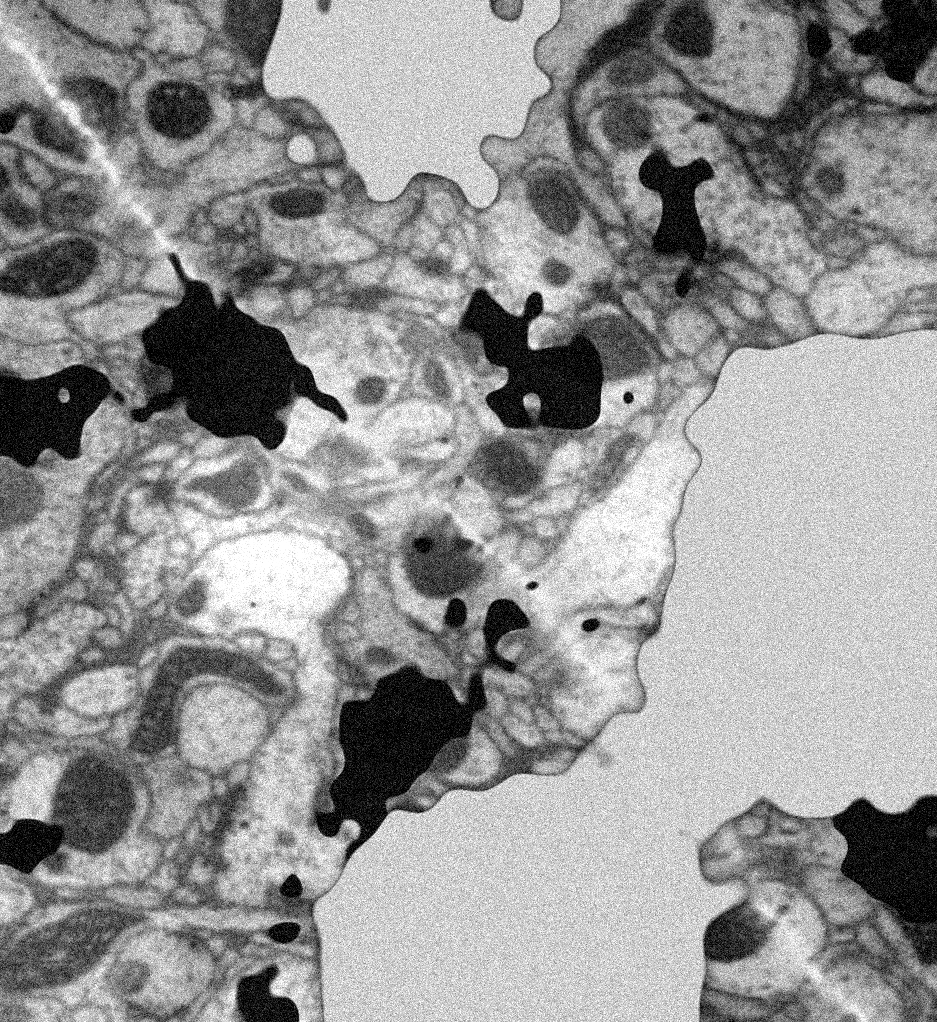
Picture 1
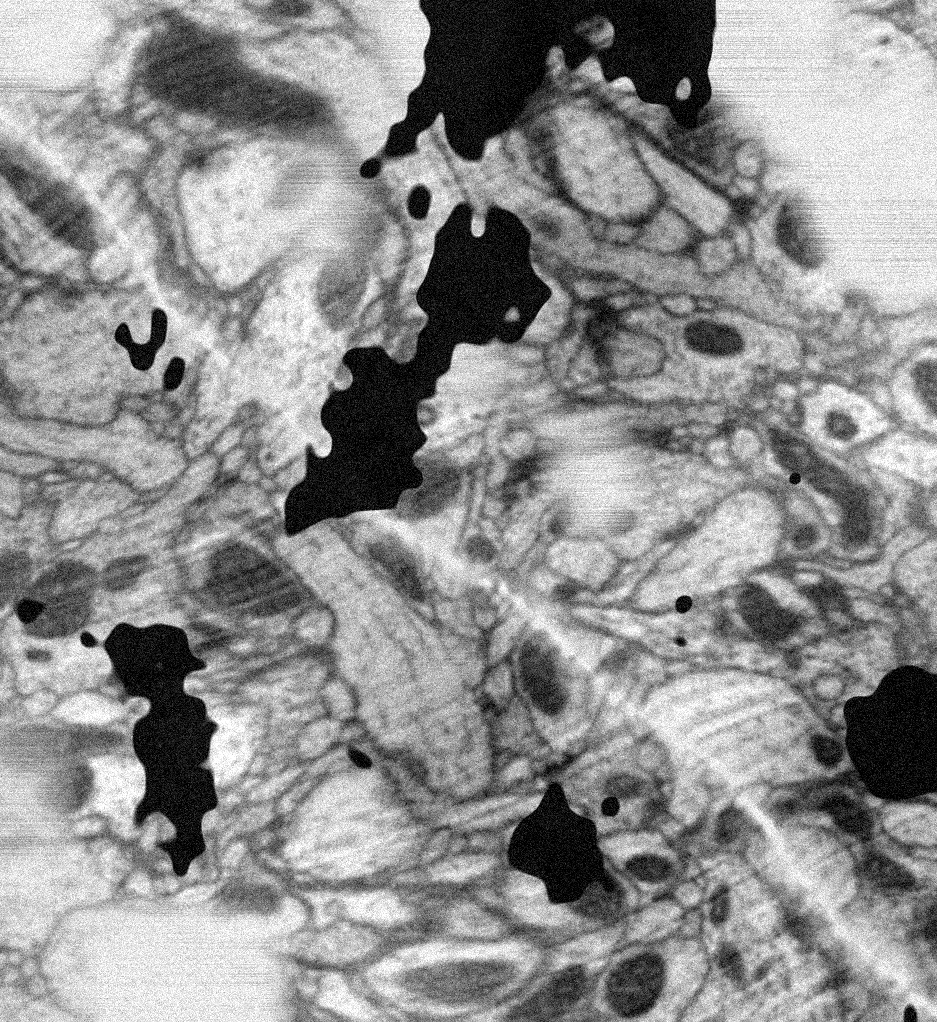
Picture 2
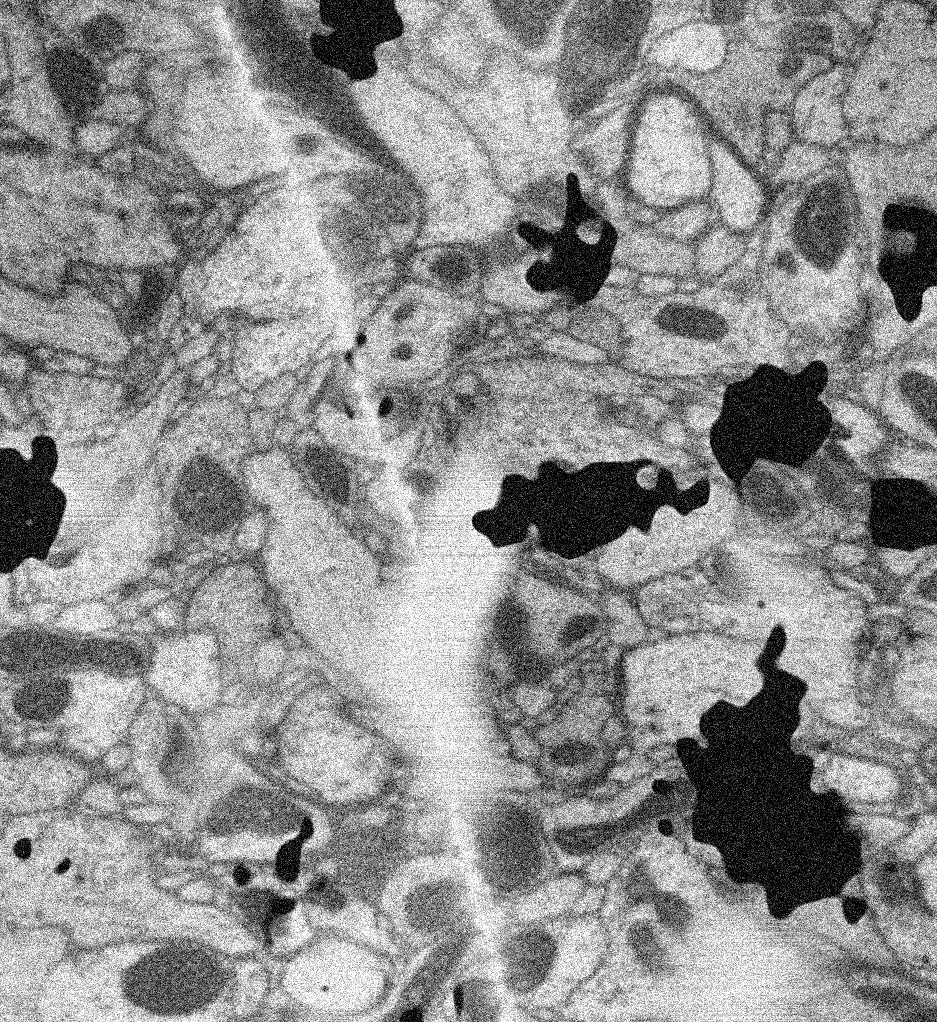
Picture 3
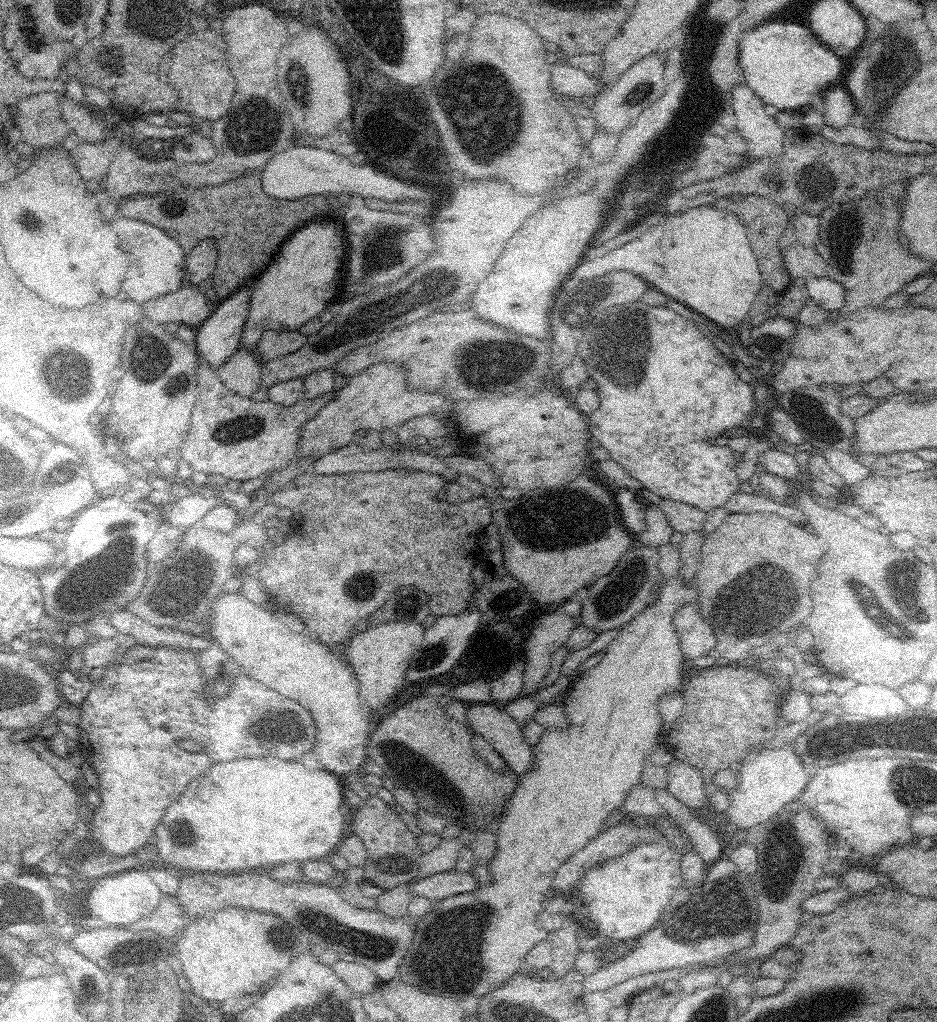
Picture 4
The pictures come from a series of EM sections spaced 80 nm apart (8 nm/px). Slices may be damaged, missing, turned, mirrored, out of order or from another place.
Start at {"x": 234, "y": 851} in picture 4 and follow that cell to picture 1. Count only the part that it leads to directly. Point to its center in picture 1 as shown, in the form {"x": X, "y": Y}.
{"x": 285, "y": 838}

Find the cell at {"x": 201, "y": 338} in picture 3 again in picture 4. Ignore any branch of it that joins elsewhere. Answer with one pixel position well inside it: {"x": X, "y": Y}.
{"x": 782, "y": 464}

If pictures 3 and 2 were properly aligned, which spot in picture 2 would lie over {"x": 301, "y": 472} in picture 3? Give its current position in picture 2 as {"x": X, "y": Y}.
{"x": 362, "y": 565}

